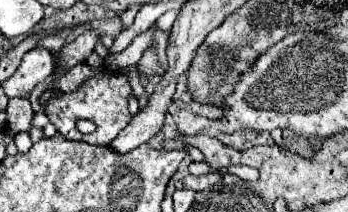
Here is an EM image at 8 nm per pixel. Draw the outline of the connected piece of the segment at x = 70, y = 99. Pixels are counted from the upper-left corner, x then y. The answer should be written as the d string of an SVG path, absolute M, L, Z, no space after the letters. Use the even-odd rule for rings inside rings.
M101 68L101 74L95 74L93 78L87 78L75 92L71 94L59 94L57 90L51 90L51 96L45 102L39 102L43 106L43 114L47 114L49 122L57 128L59 134L63 134L67 140L83 140L87 144L95 146L107 146L131 120L131 114L127 110L127 100L131 96L131 84L125 74L119 70ZM77 120L91 120L95 124L95 132L81 134L77 130Z

